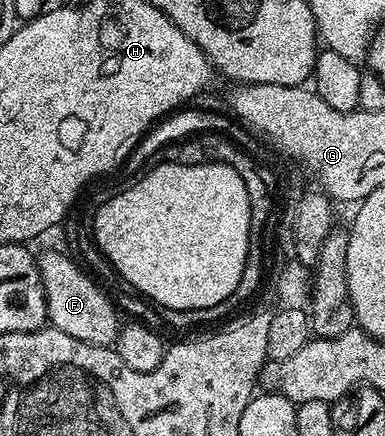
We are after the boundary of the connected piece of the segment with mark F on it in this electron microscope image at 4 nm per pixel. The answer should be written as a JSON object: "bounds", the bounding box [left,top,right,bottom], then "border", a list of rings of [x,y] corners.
{"bounds":[37,250,121,347],"border":[[[51,250],[43,255],[40,253],[37,261],[45,288],[48,323],[77,340],[85,340],[85,344],[114,347],[121,325],[120,311],[117,306],[115,311],[106,292],[98,286],[99,282],[78,261],[75,263],[73,259],[66,258],[59,250]]]}

